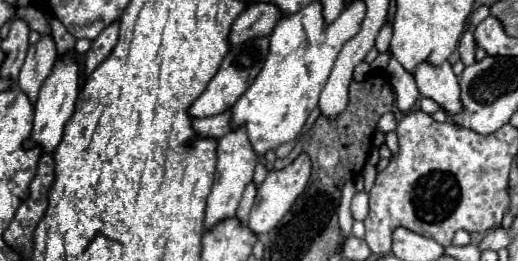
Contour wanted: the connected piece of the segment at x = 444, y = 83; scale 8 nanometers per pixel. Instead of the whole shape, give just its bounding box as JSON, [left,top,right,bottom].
[414,61,462,115]

